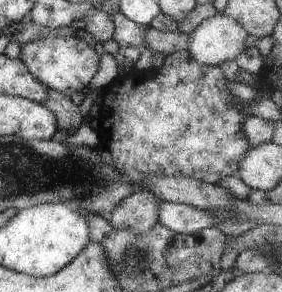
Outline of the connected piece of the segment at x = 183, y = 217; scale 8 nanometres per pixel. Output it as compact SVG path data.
M162 201L158 212L159 224L170 227L179 234L194 234L196 231L216 225L216 217L211 212L191 204Z

